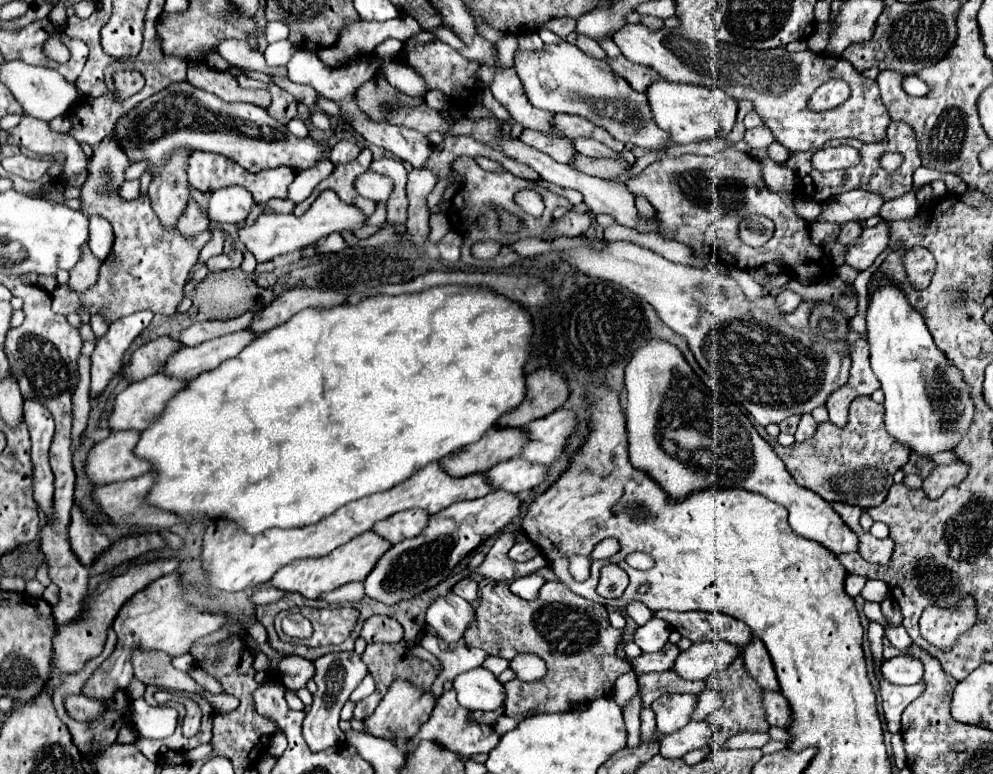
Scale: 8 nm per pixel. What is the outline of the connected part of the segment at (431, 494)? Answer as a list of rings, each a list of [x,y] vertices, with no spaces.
[[[428,464],[428,468],[422,468],[416,472],[416,476],[410,476],[404,480],[404,484],[398,484],[396,488],[390,488],[388,492],[380,492],[376,496],[364,496],[364,500],[356,500],[352,504],[346,504],[344,508],[336,510],[332,516],[310,524],[308,528],[292,528],[292,530],[278,530],[272,528],[268,532],[262,532],[258,536],[250,536],[242,530],[238,530],[234,524],[226,524],[224,520],[218,520],[206,528],[204,544],[202,544],[202,568],[206,572],[208,584],[212,588],[224,590],[224,592],[240,592],[246,588],[252,588],[256,584],[270,582],[272,576],[288,566],[294,560],[304,558],[322,558],[330,554],[334,548],[346,544],[354,536],[366,532],[372,528],[374,522],[384,520],[396,512],[420,508],[428,514],[436,514],[450,506],[452,502],[462,500],[474,500],[482,498],[492,488],[486,484],[486,474],[472,474],[464,478],[450,478],[440,464]]]

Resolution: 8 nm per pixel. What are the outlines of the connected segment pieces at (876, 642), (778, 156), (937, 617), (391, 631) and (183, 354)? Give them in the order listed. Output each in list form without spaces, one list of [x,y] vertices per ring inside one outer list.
[[[870,622],[868,640],[870,640],[870,650],[872,650],[872,656],[874,656],[874,662],[878,662],[878,668],[884,662],[884,656],[882,656],[882,638],[884,638],[882,626],[876,624],[876,622]]]
[[[774,142],[772,146],[768,146],[768,154],[770,154],[770,158],[776,160],[776,162],[786,162],[788,156],[790,156],[790,152],[788,152],[782,144],[778,144],[778,142]]]
[[[968,596],[958,608],[942,610],[938,606],[926,608],[920,618],[920,634],[938,648],[950,648],[960,634],[974,626],[976,604]]]
[[[370,616],[362,624],[362,638],[366,642],[388,642],[396,644],[402,640],[402,628],[388,616]]]
[[[240,330],[192,348],[180,348],[180,352],[176,352],[172,360],[168,360],[168,368],[164,368],[164,374],[176,376],[178,380],[192,380],[202,372],[218,368],[224,360],[238,356],[238,352],[254,338],[256,334]]]

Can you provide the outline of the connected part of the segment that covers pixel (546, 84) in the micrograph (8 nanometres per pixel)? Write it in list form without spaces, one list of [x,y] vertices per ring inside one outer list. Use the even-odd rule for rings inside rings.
[[[550,44],[540,52],[520,52],[514,58],[514,68],[524,84],[528,100],[542,110],[554,114],[578,114],[590,122],[606,128],[616,140],[630,142],[648,150],[662,150],[670,144],[670,134],[662,132],[652,120],[652,110],[646,94],[630,88],[624,78],[614,76],[606,60],[590,58],[574,44]],[[630,100],[630,102],[628,102]]]

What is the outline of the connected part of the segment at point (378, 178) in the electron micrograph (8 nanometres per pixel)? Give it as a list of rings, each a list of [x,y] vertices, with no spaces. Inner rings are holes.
[[[366,170],[364,174],[360,174],[354,180],[354,188],[360,196],[374,200],[374,202],[384,202],[388,200],[390,192],[392,192],[392,180],[384,178],[382,174],[376,174],[372,170]]]

